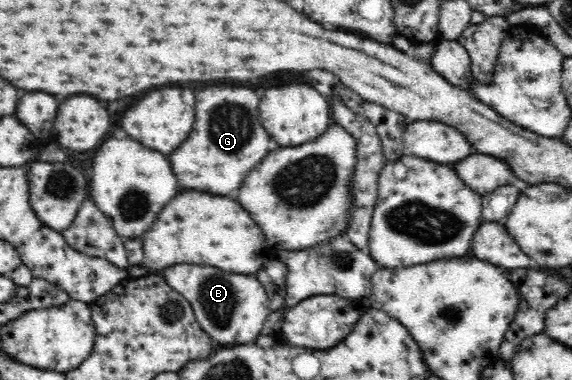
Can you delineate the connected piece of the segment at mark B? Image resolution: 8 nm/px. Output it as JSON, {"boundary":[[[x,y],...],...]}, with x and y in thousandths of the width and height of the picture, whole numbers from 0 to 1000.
{"boundary":[[[309,695],[285,708],[283,724],[302,763],[332,795],[351,866],[393,911],[446,900],[456,882],[467,832],[476,821],[465,763],[446,721],[414,726],[383,705]]]}

